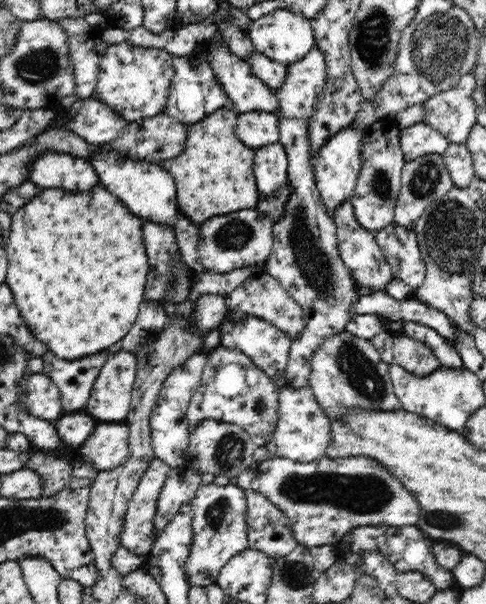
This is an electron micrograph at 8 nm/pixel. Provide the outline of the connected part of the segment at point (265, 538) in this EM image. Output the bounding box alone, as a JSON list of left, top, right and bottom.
[245,491,299,560]

